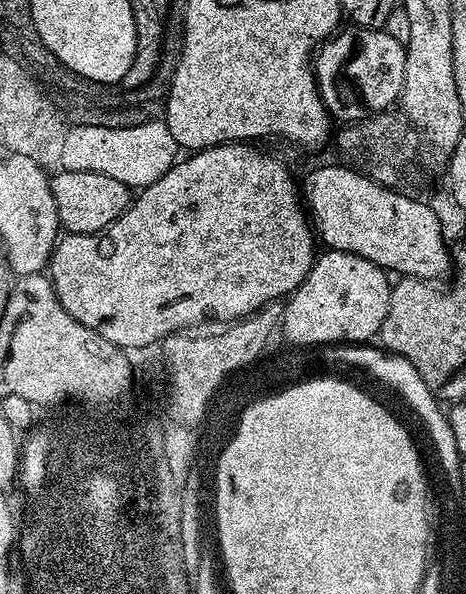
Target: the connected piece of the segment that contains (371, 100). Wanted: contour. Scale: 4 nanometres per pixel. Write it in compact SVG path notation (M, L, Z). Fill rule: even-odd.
M342 29L337 32L348 47L336 75L336 81L346 89L346 113L354 113L352 123L365 120L371 113L385 112L382 111L385 107L393 103L395 106L401 100L406 64L406 45L396 41L396 37L388 37L385 29L354 31Z

